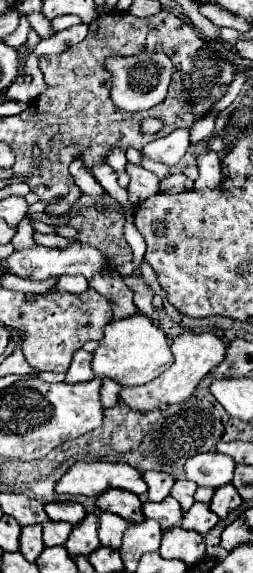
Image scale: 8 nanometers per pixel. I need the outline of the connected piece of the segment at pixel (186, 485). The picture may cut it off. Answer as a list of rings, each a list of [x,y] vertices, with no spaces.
[[[176,480],[176,484],[172,486],[170,496],[174,496],[174,498],[180,502],[182,510],[186,512],[186,510],[190,510],[190,508],[192,508],[192,504],[194,504],[196,488],[198,488],[198,486],[196,486],[196,482],[190,482],[190,480]]]

